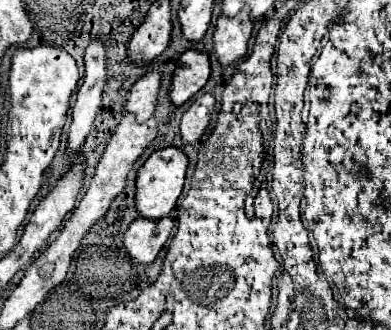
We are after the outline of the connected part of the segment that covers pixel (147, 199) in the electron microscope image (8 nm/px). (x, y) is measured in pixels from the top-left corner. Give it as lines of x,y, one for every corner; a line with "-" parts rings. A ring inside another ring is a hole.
165,147
155,151
137,173
137,193
135,193
137,213
147,219
169,215
169,211
175,207
183,191
185,171
187,171
187,155
179,147

